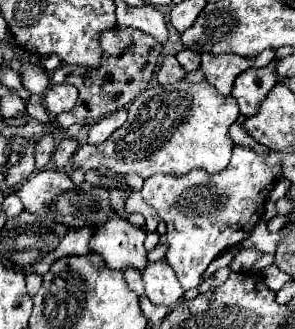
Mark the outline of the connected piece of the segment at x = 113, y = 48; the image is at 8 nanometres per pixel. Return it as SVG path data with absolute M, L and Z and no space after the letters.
M115 26L107 32L103 32L99 42L101 42L101 48L103 48L103 58L101 58L99 68L83 68L83 66L75 66L75 64L61 64L53 73L52 82L54 84L77 84L77 88L79 88L77 106L55 118L57 124L63 130L67 130L71 124L89 124L91 126L97 120L101 120L103 116L107 116L115 110L121 110L141 90L147 88L147 84L153 78L155 68L159 66L163 44L157 42L153 36L147 36L145 32L137 30L137 28Z

